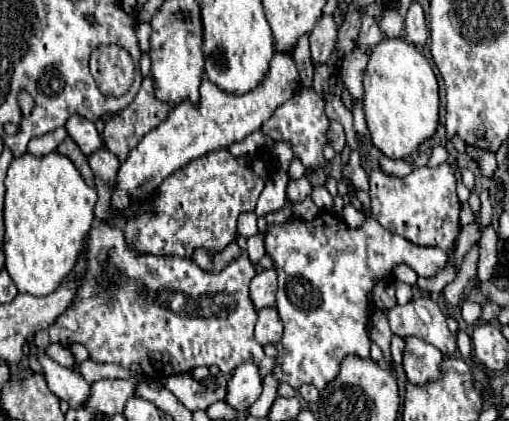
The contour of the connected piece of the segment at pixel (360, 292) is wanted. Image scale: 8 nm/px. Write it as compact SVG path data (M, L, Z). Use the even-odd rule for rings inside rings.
M322 212L314 220L288 220L282 226L268 226L266 234L266 252L274 260L278 272L278 294L276 310L284 324L282 340L276 344L278 350L278 368L274 370L280 382L300 388L302 384L312 384L322 390L328 382L338 376L342 358L354 354L362 360L370 358L370 338L368 338L368 320L370 320L370 292L376 280L390 278L396 264L408 264L420 276L432 276L434 272L446 266L446 254L436 248L424 248L408 242L406 238L388 232L374 218L368 218L362 228L348 228L342 218Z

